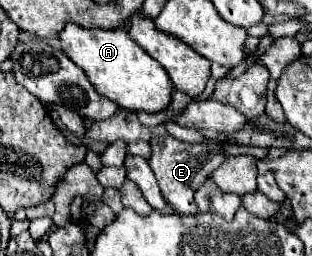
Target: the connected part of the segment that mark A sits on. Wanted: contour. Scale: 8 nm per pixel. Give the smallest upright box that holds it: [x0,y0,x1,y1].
[59,22,175,112]

